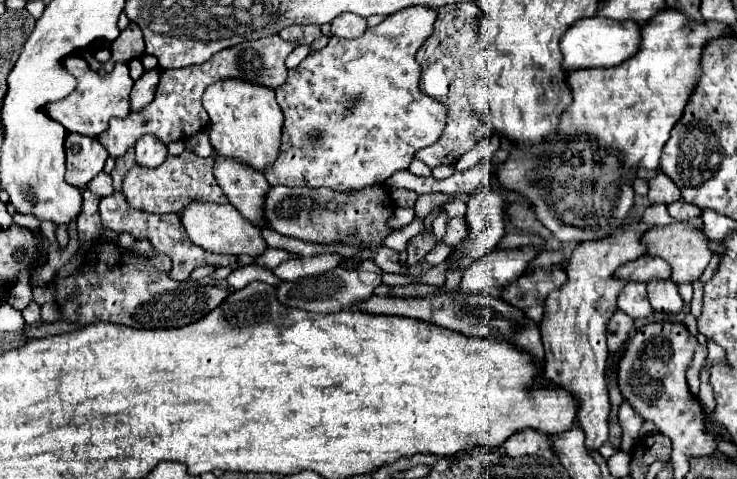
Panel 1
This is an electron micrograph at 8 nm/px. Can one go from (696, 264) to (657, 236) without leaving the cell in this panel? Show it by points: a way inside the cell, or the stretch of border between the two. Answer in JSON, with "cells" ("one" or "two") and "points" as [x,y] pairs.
{"cells":"one","points":[[697,261]]}

